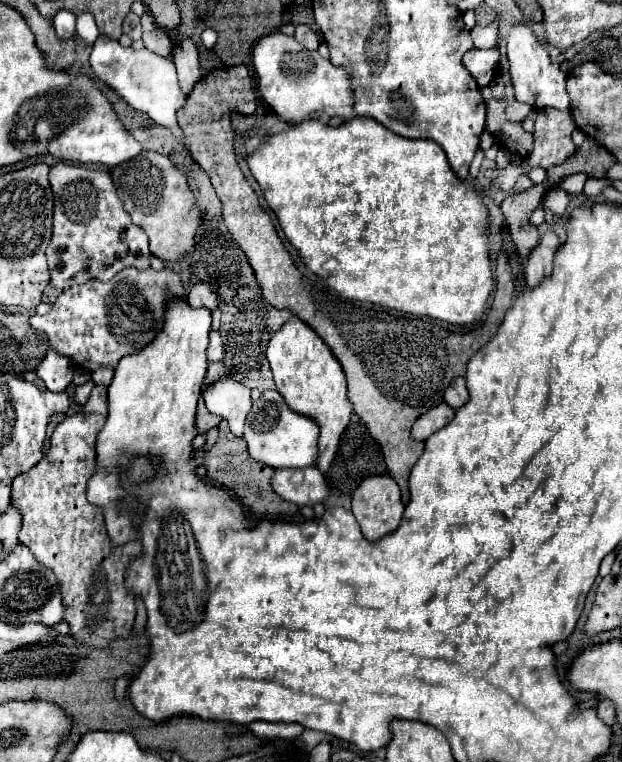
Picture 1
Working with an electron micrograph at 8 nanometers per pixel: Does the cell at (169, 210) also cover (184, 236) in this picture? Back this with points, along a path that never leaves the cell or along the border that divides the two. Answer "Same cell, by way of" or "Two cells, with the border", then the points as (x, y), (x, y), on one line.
Same cell, by way of (180, 222)

